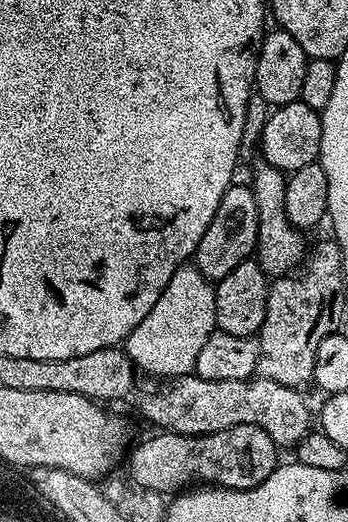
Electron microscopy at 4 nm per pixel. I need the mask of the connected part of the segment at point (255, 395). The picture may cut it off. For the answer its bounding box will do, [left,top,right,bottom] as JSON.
[133,373,313,449]

